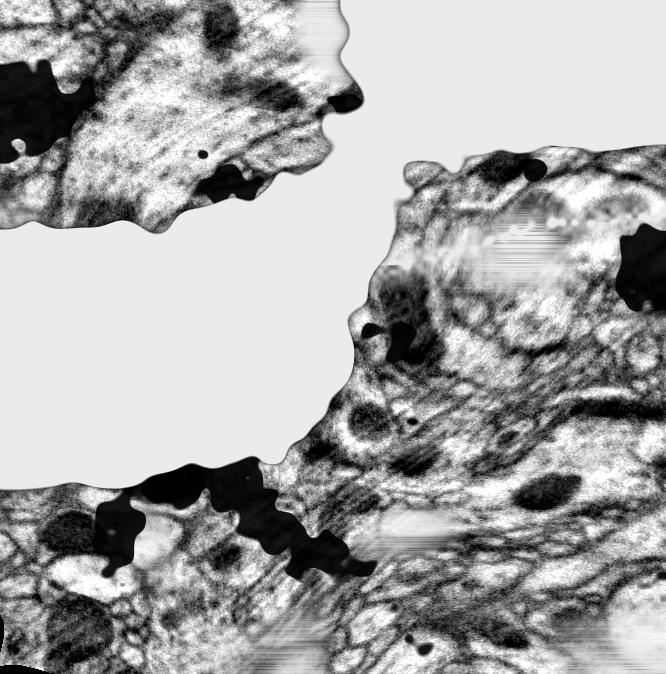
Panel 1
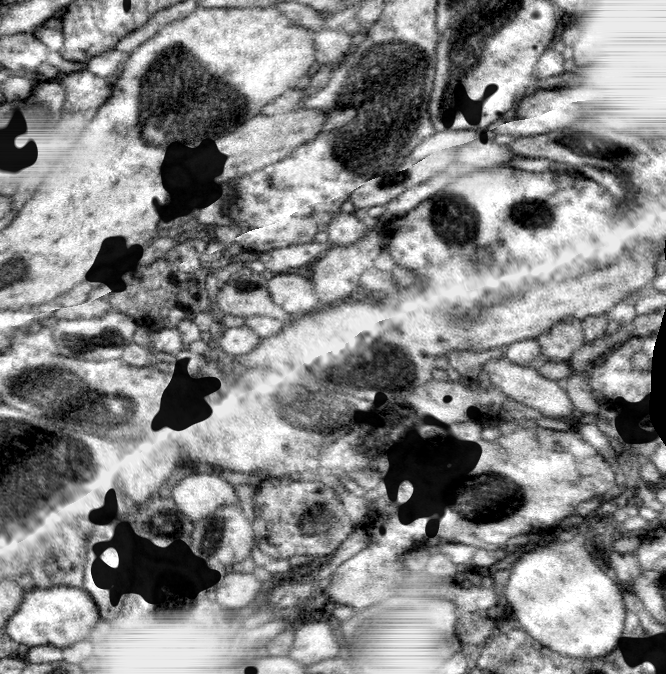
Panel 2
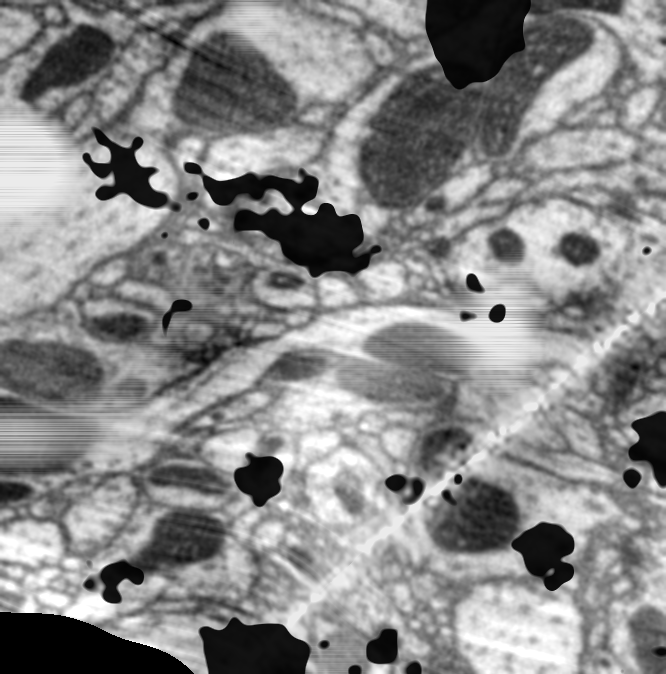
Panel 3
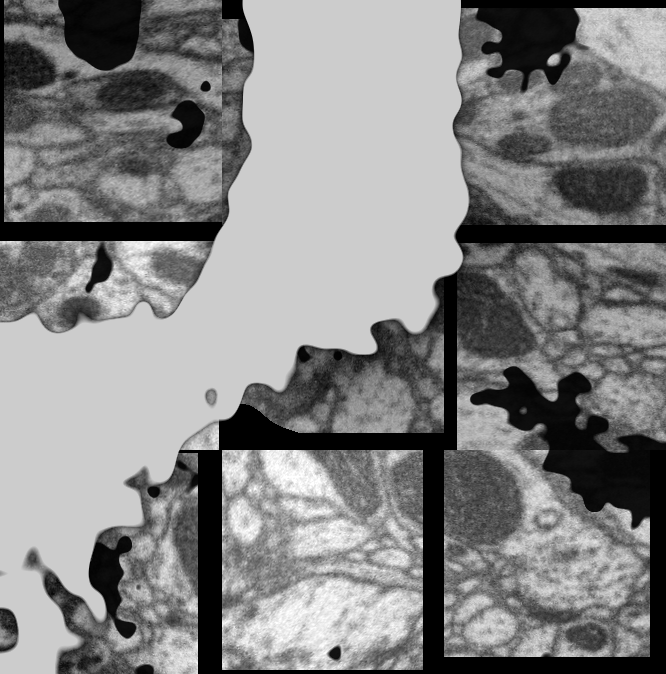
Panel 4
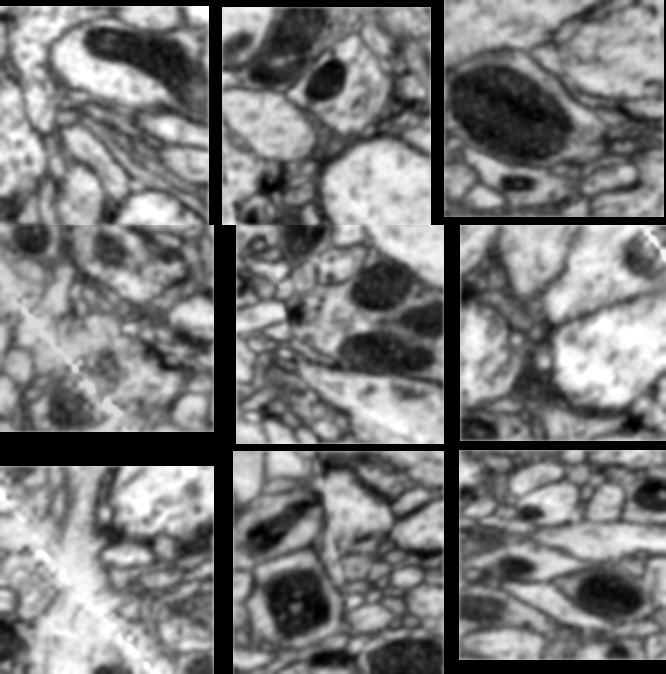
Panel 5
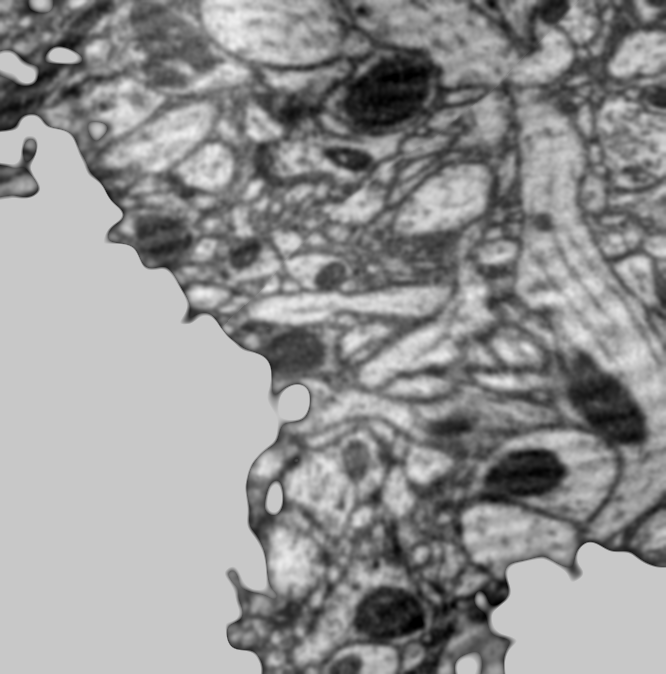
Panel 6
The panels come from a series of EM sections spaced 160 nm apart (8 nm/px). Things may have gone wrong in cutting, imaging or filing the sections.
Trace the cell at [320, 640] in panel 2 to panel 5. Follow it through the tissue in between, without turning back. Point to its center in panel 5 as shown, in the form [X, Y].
[192, 410]

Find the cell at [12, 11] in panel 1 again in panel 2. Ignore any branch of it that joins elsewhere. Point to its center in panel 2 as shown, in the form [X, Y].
[22, 53]

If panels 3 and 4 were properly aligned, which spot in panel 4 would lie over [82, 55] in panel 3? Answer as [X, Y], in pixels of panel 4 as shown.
[173, 268]

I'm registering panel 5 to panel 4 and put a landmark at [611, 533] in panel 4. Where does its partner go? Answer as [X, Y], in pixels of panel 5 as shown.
[659, 153]

